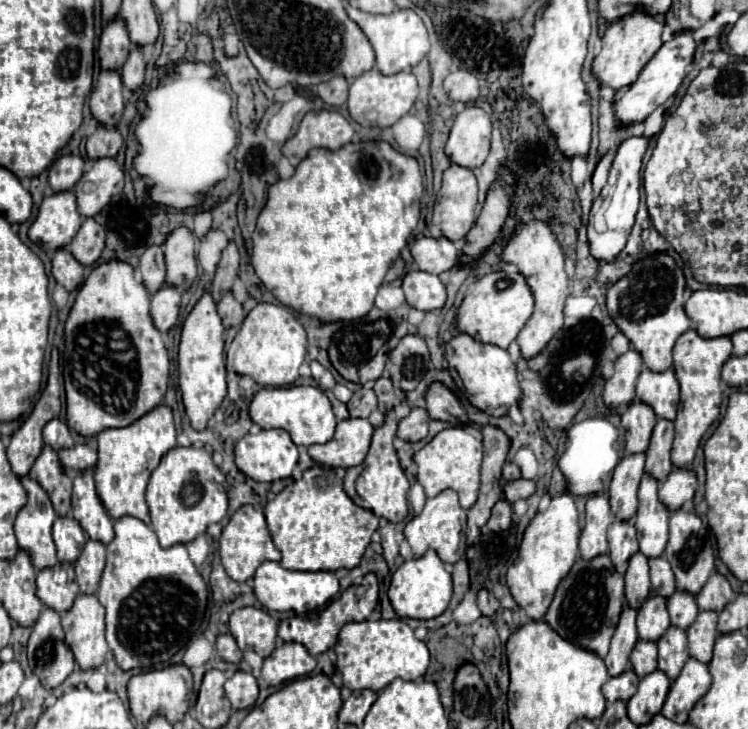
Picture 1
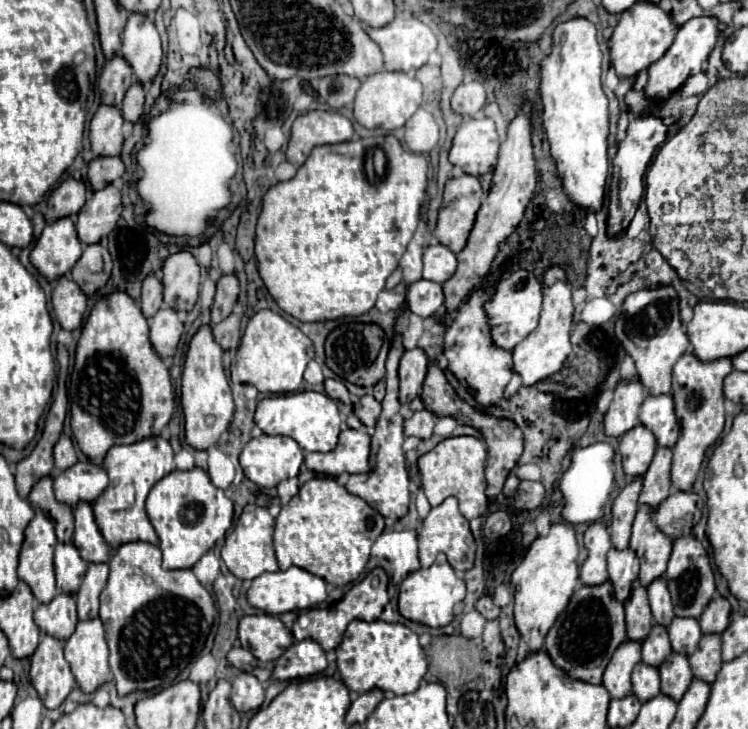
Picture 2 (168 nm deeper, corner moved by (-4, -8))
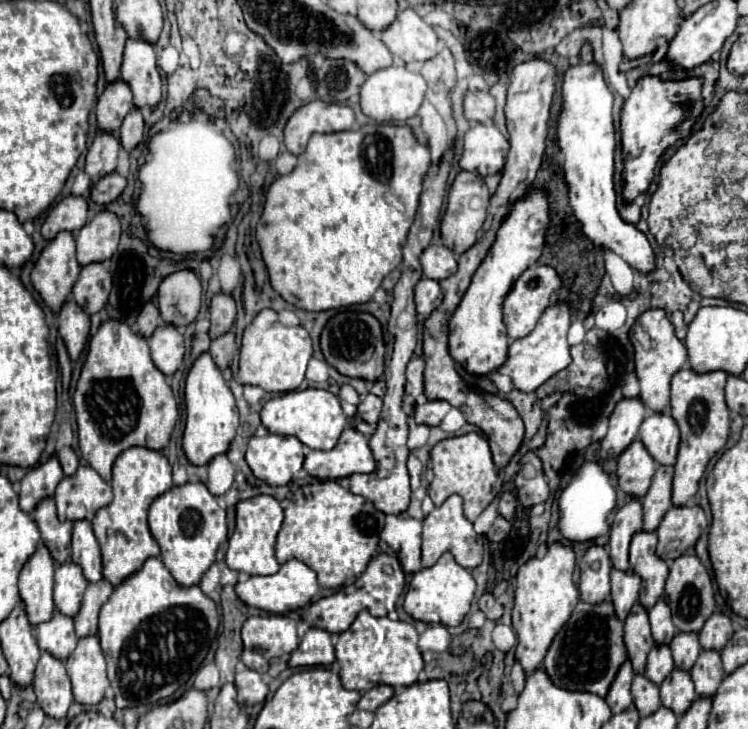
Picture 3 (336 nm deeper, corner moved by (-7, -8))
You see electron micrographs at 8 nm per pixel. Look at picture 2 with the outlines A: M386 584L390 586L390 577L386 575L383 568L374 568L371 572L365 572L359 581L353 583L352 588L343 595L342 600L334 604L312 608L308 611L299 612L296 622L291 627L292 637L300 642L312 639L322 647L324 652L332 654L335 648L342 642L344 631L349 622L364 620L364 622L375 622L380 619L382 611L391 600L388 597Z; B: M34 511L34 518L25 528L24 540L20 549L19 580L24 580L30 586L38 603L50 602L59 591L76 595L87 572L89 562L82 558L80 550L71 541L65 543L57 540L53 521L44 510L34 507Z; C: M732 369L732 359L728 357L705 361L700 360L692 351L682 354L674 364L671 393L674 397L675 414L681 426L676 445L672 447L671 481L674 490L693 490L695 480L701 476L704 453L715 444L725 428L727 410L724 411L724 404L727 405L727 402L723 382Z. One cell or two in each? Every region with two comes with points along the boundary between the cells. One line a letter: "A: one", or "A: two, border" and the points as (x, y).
A: one
B: two, border (59, 542), (53, 551), (53, 570), (56, 587), (59, 590)
C: one

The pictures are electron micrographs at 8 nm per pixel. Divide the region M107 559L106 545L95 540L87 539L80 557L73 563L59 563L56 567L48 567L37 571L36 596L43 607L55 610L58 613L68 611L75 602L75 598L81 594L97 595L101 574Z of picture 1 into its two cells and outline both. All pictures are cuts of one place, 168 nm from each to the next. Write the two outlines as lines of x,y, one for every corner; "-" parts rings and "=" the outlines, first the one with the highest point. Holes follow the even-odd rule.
87,539
80,557
73,562
73,570
81,594
97,595
106,559
106,545
=
59,563
56,567
37,571
36,586
36,596
43,607
58,613
68,611
80,593
73,563

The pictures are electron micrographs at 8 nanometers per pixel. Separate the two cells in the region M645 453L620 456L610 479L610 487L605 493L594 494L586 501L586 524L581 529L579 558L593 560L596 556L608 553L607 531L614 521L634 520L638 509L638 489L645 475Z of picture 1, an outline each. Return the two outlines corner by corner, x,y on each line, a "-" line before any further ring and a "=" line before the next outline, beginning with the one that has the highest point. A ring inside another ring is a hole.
624,453
620,456
617,466
614,467
610,479
610,487
605,492
609,497
610,509
616,517
616,521
634,520
638,509
638,489
640,481
645,475
645,453
629,454
=
606,493
594,494
586,501
586,524
581,529
579,558
593,560
596,556
608,553
608,527
616,521
610,509

